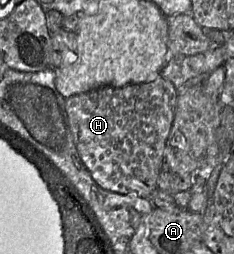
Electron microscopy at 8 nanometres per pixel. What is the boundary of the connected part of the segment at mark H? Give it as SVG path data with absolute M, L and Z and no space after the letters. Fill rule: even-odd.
M161 75L153 80L123 87L103 86L66 99L66 112L78 153L94 181L103 189L120 194L149 198L158 188L157 179L164 162L179 93Z

